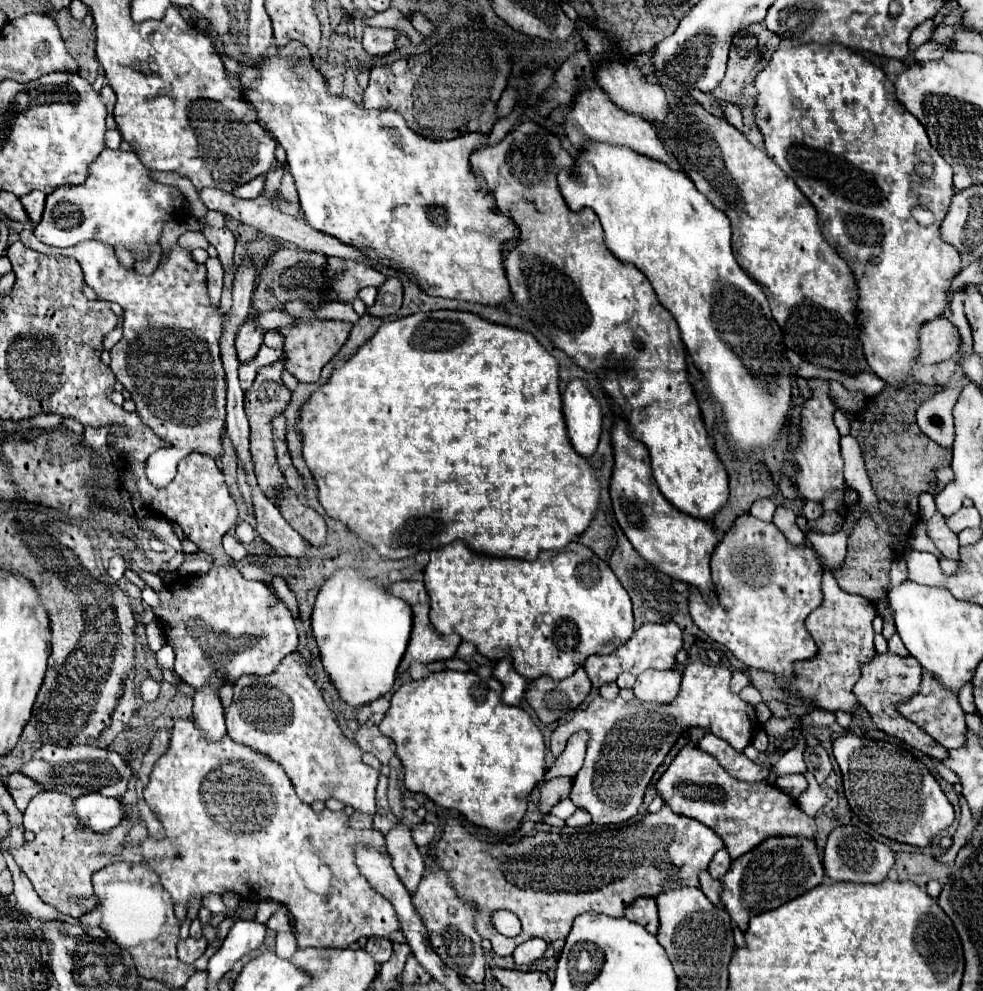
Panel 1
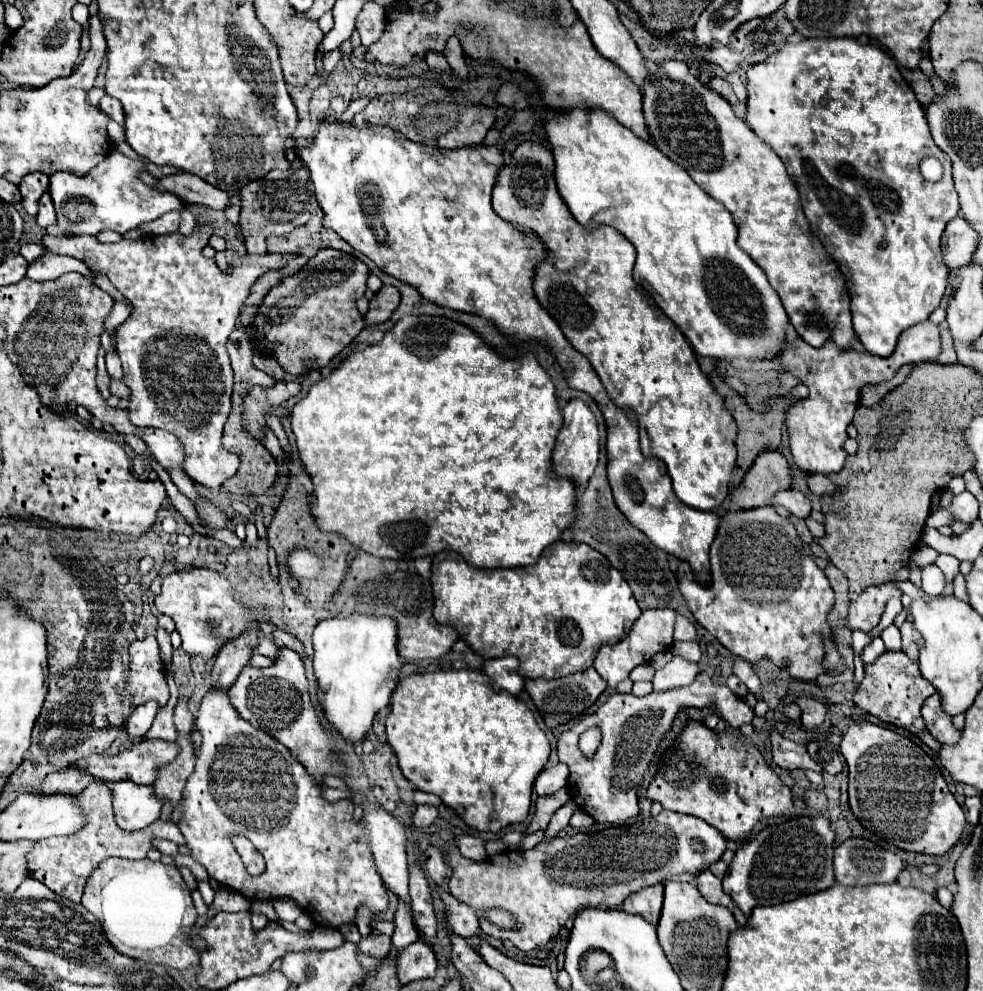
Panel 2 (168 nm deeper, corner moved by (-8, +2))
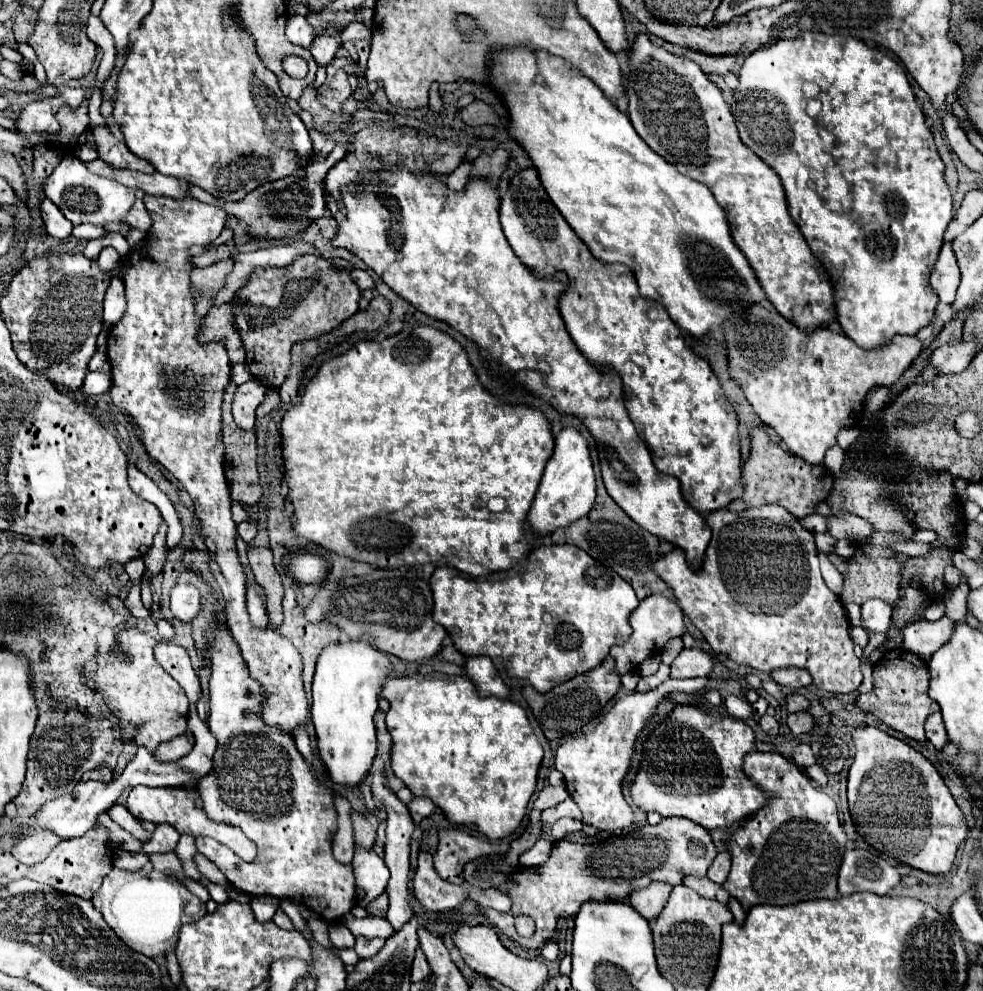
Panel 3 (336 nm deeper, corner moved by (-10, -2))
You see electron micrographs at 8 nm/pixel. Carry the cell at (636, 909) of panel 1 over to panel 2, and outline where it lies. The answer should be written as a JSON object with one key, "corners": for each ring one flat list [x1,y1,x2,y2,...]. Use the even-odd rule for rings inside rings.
{"corners":[[655,884,639,892,633,892,623,902,625,912,639,914,653,926,657,926,657,920,661,916,661,906,663,906,663,884]]}

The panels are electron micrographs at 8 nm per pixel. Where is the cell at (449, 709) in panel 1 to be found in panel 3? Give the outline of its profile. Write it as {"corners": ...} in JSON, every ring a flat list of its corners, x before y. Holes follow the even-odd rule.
{"corners":[[405,676,387,678,383,696,391,708,387,712,387,730,393,738,391,768,397,778,415,794,431,798,459,826,475,826,491,840,515,832,527,812,527,804,537,784,537,770,543,760,543,746,529,726,525,710,497,696,479,696,477,686,467,676]]}

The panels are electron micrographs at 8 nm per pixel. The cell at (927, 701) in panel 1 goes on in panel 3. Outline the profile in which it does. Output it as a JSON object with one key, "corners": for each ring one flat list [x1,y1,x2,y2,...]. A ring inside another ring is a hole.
{"corners":[[933,712,927,722,925,722,925,732,927,732,927,740,937,748,937,750,943,750,947,744,949,744,949,738,947,738,947,732,945,732,945,726,943,726,943,718,939,712]]}

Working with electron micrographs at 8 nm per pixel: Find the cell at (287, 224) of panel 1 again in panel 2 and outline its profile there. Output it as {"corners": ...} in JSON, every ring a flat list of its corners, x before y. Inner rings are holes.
{"corners":[[179,172,179,174,159,178,153,188,175,194,187,206,201,204,201,206,209,206,213,210,223,210,229,204,227,192,207,184,205,180,201,180,199,176,193,176,189,172]]}

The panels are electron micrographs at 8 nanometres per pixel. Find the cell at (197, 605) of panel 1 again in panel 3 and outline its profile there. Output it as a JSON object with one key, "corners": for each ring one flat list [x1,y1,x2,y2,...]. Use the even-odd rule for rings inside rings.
{"corners":[[175,584,171,588,171,612,183,624,191,624,201,614,201,596,193,584]]}

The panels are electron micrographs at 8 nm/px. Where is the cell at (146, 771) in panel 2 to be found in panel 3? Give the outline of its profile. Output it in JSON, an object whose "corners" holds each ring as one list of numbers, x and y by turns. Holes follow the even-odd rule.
{"corners":[[179,736,179,738,173,738,171,742,163,742,163,746,157,746,157,750,153,752,153,758,159,762,175,762,187,756,191,748,193,748,193,740,189,740,187,736]]}

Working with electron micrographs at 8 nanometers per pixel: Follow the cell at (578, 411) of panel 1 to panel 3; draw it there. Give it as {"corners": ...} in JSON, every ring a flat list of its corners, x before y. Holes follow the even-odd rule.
{"corners":[[573,426,563,428,555,438,555,452,549,458,543,478,539,482,533,508,529,512,529,526,533,532,551,534,559,526,567,526,571,520,579,520,591,510,595,502,595,472,591,462,591,450,581,432]]}

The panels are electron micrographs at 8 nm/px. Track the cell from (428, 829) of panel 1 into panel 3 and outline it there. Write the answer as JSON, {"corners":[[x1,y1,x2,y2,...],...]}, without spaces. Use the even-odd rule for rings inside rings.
{"corners":[[415,798,415,800,409,804,409,812,411,812,413,822,419,824,421,820,429,818,429,816,435,812,435,804,433,804,429,798]]}

